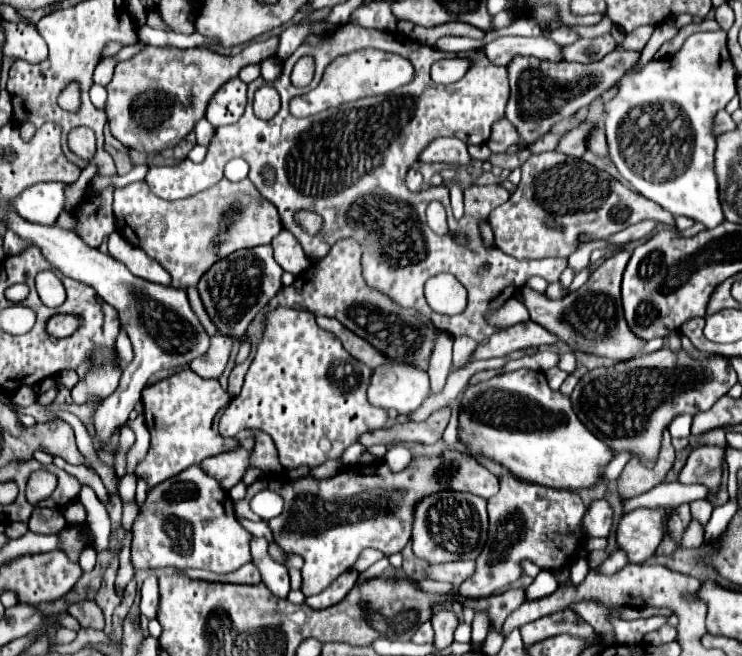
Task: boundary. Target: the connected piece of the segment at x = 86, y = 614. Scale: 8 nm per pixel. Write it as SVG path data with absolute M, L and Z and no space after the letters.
M85 599L85 601L71 603L67 611L79 619L79 623L81 623L83 629L87 629L87 627L103 629L103 625L105 625L105 623L103 623L103 613L101 613L101 609L97 607L95 601Z

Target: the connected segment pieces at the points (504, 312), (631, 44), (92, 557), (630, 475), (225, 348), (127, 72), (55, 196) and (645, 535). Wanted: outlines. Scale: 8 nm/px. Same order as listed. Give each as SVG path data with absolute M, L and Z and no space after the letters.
M511 297L505 305L501 305L495 313L489 313L485 317L491 325L501 325L501 327L509 327L509 325L515 325L515 323L523 323L523 319L529 319L527 315L527 309L523 307L523 303L517 299L517 297Z
M639 27L639 29L635 29L633 33L629 33L629 35L625 37L623 49L635 49L635 51L641 51L641 49L647 45L651 33L653 33L653 27Z
M87 547L87 551L83 551L83 555L81 555L81 559L79 559L79 565L81 565L81 569L87 573L87 571L91 571L91 569L95 567L95 561L97 561L95 549L93 549L93 547Z
M665 431L663 433L663 445L661 445L661 453L659 453L659 459L655 463L653 469L647 469L639 463L639 459L631 459L623 473L619 475L617 479L617 491L619 491L619 497L625 499L625 497L637 497L649 489L653 489L657 483L661 483L665 479L665 475L669 473L669 469L673 467L673 461L675 461L675 449L671 445L671 437L669 433Z
M213 335L209 351L203 357L191 361L189 367L203 379L219 377L223 373L227 361L229 361L231 343L233 343L233 339L227 339L225 335Z
M273 35L265 41L249 43L239 55L219 55L207 47L153 47L145 45L137 55L117 63L115 75L107 85L105 111L109 117L109 129L117 141L127 149L157 153L175 147L195 123L205 117L209 99L221 85L237 77L241 67L261 63L267 57L275 57L279 37Z
M35 183L33 187L27 187L19 197L11 201L15 211L31 223L41 225L53 225L63 211L65 195L63 195L65 183Z
M635 509L621 517L615 535L617 545L627 553L629 563L643 563L655 553L655 547L663 539L663 519L667 519L671 513L673 513L671 509Z

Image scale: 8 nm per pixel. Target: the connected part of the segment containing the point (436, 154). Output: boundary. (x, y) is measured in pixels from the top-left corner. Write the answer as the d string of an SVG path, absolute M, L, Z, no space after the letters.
M443 137L435 139L423 153L421 161L425 163L445 163L445 165L471 165L471 155L467 151L467 145L455 137Z

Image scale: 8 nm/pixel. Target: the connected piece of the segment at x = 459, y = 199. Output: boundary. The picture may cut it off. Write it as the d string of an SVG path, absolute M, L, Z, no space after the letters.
M455 184L448 186L450 191L450 203L454 217L459 220L464 214L464 200L463 193L459 191L459 187Z

